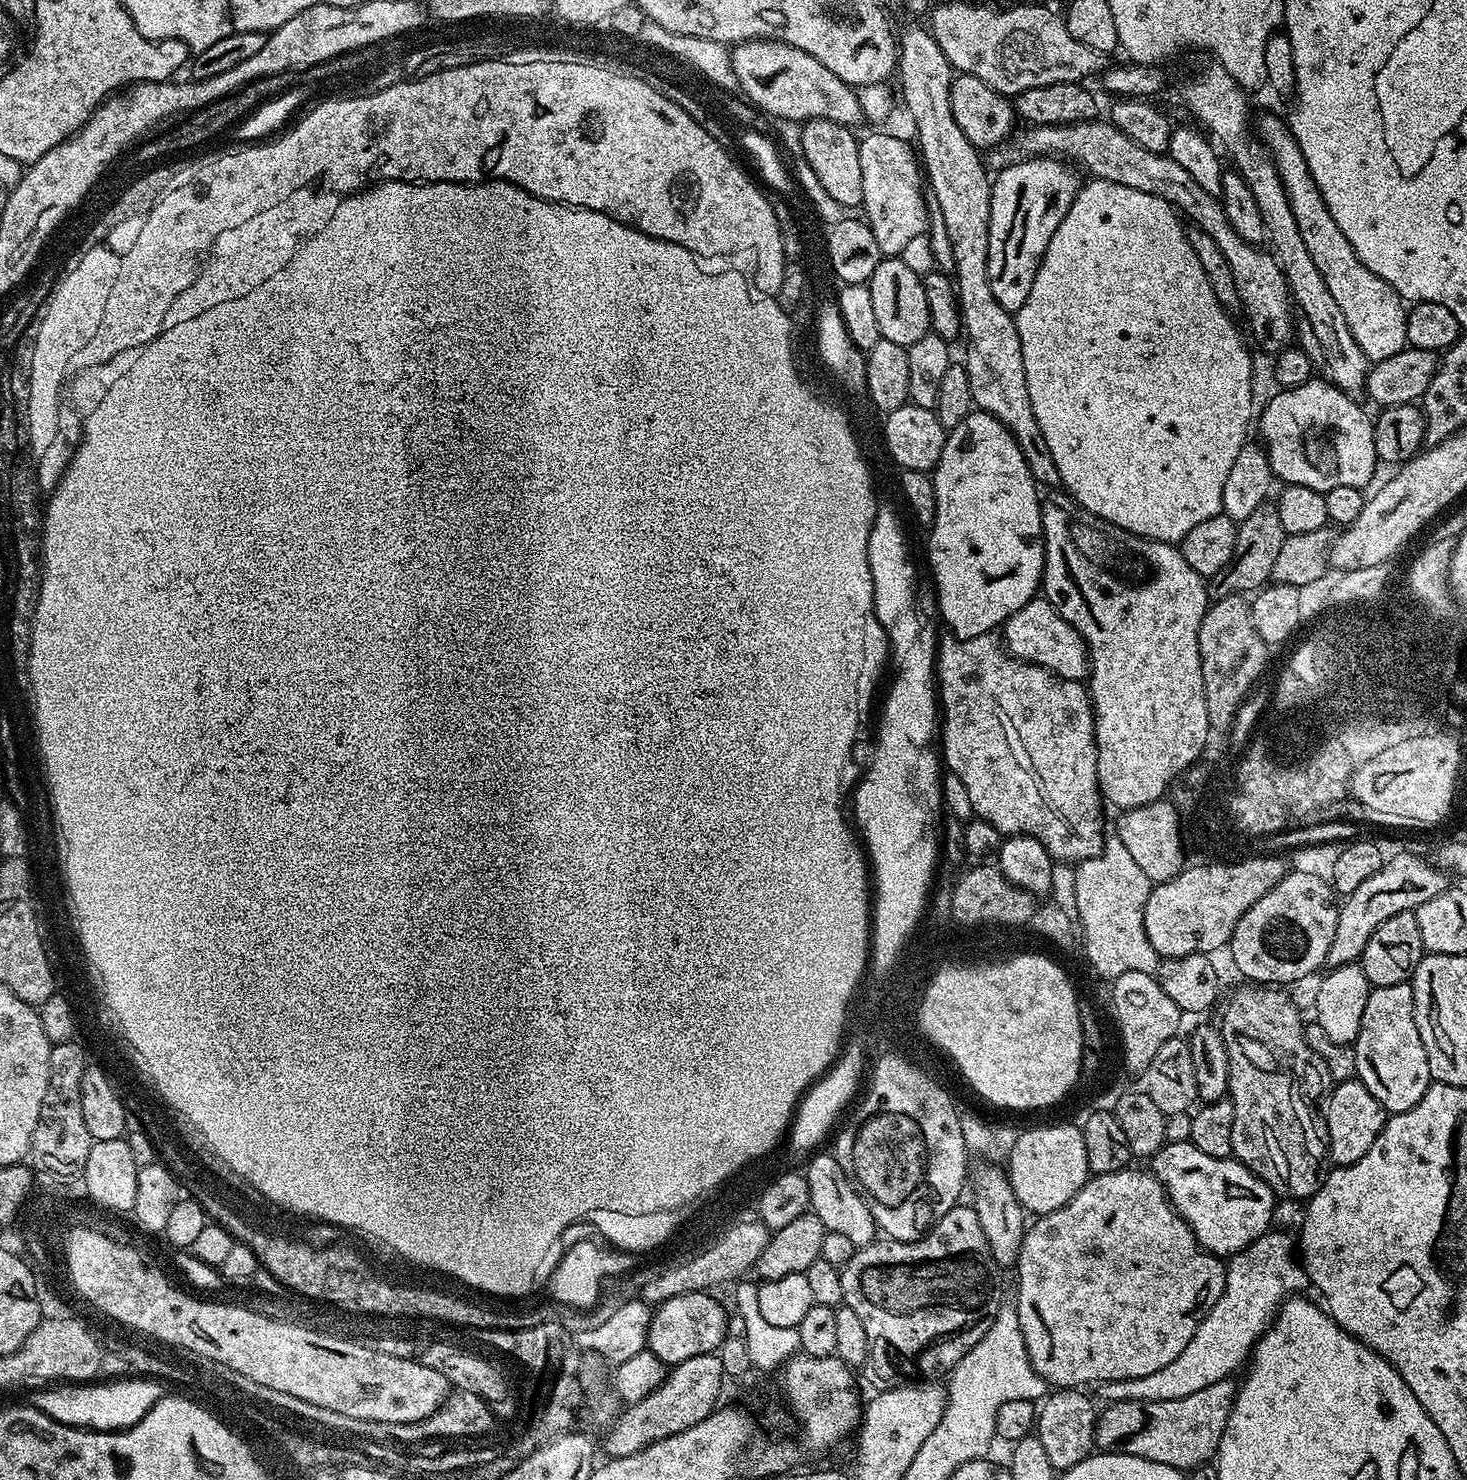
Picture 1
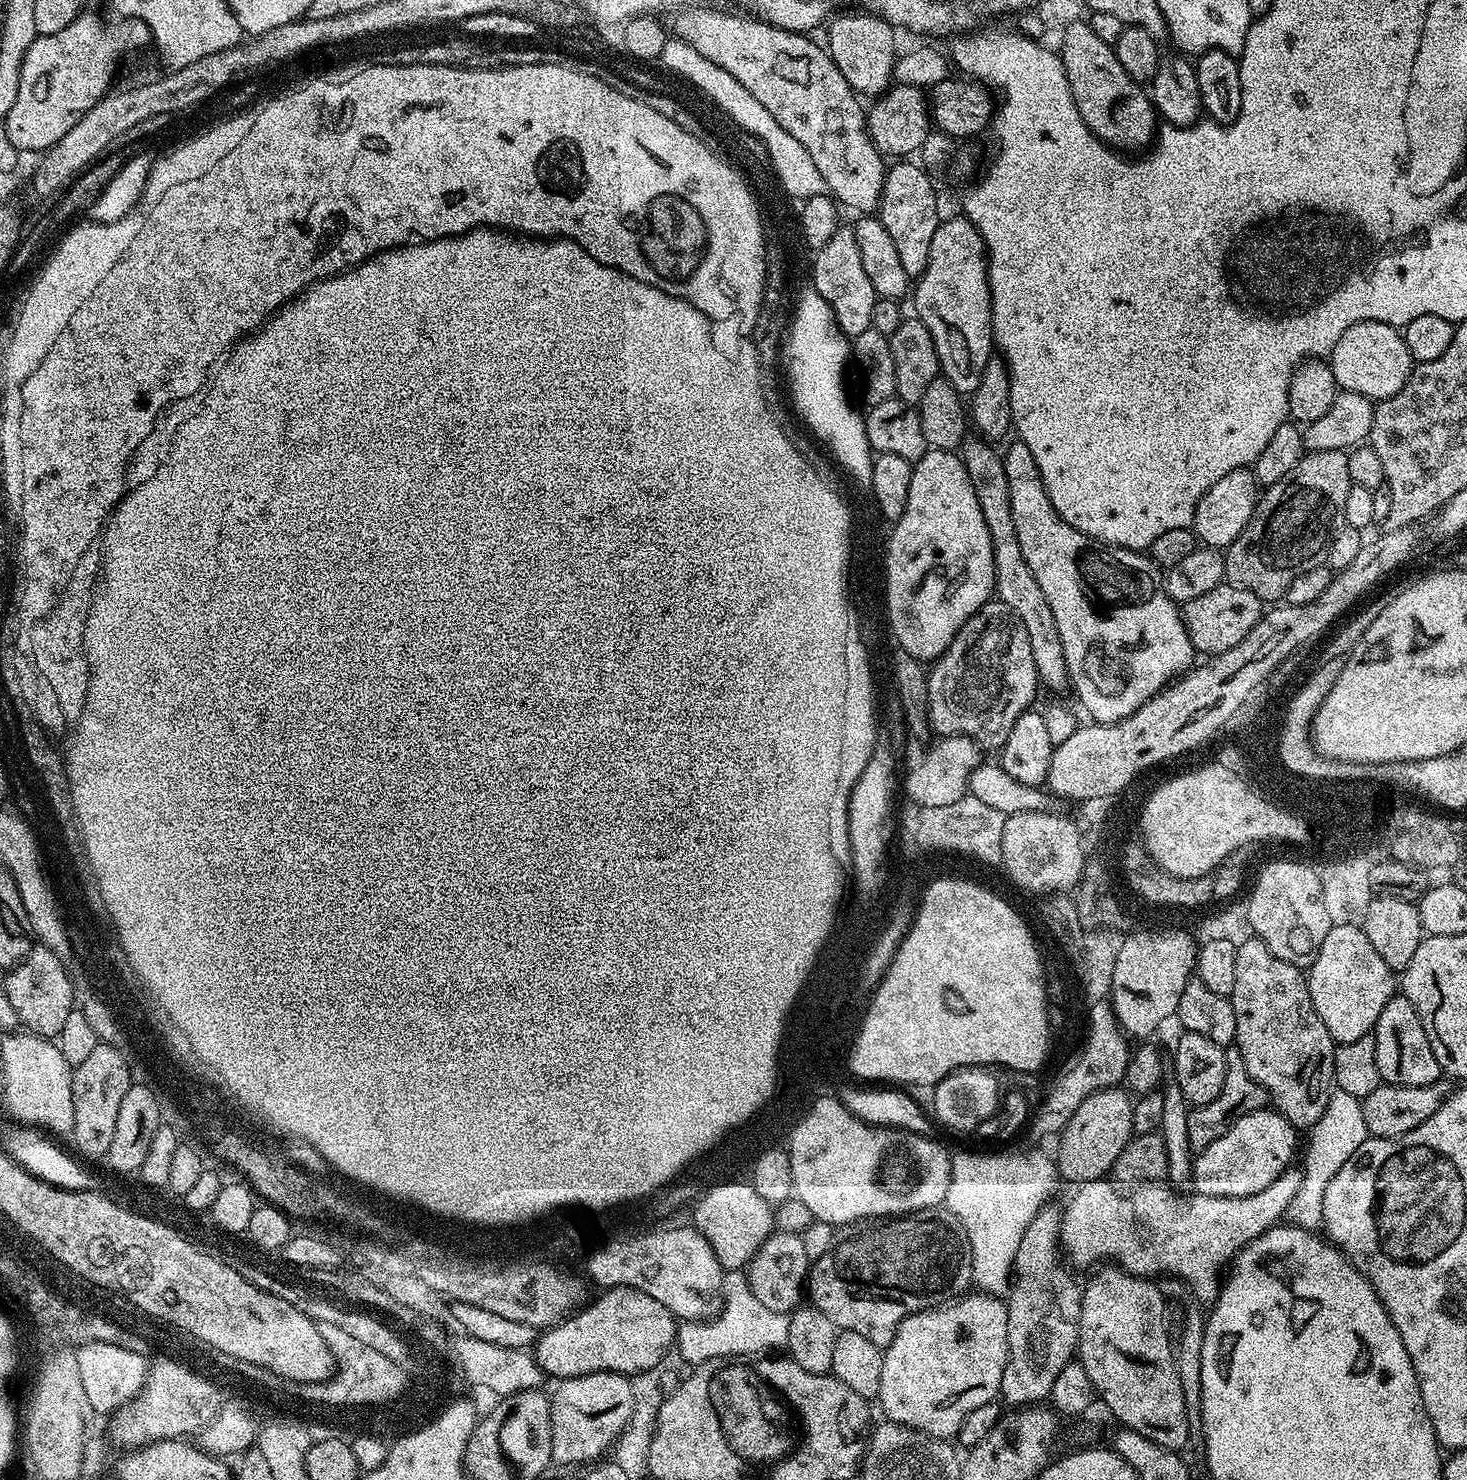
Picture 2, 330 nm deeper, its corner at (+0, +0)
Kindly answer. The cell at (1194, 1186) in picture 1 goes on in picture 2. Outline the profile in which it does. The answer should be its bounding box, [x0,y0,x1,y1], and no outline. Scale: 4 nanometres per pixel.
[1191,1110,1297,1196]

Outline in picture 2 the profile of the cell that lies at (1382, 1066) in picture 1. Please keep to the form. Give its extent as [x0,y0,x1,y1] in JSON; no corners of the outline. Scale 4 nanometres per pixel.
[1370,994,1441,1088]

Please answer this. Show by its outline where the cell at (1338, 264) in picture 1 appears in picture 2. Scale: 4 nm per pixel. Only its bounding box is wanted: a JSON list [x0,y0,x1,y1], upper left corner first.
[1330,320,1414,402]

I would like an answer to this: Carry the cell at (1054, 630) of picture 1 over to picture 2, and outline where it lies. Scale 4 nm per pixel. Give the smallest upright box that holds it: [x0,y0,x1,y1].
[928,598,1041,750]

